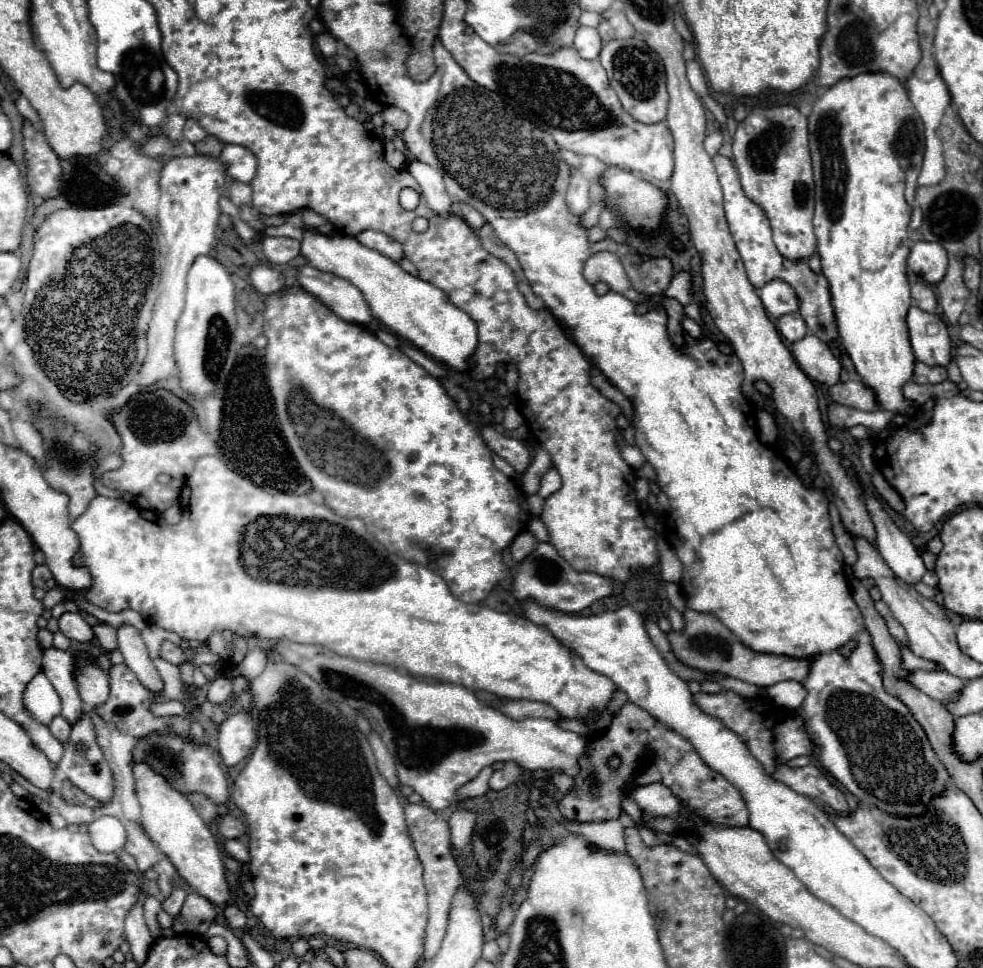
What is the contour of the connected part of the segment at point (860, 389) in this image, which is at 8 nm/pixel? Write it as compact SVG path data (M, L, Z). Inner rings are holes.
M862 380L838 382L838 384L830 386L828 394L832 396L834 402L844 404L844 406L852 406L852 408L858 408L858 410L872 412L872 410L878 408L876 392L872 388L866 388L866 384Z

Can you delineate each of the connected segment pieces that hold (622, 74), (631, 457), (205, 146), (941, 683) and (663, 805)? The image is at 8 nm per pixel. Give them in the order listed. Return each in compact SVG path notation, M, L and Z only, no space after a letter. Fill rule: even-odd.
M622 38L610 40L602 46L598 56L600 64L608 72L610 86L618 94L624 110L642 124L656 124L666 120L668 112L668 94L666 94L666 76L662 64L656 60L656 52L644 44L640 38Z
M618 438L618 442L620 442L620 450L622 450L624 460L626 460L634 470L640 470L642 464L644 464L644 454L642 454L636 446L628 446L622 438Z
M206 136L204 140L196 142L194 146L196 146L198 152L208 152L210 156L220 156L220 152L224 148L224 144L218 138L214 138L214 136Z
M912 670L902 680L940 702L954 698L964 686L964 682L958 676L952 676L948 672L928 672L928 670Z
M662 784L636 788L630 792L630 798L634 798L636 804L650 816L678 816L680 814L680 800L676 800L676 796L672 796L672 792Z

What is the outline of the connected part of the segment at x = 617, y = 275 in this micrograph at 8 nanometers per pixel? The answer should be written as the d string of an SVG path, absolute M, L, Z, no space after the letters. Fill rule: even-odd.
M598 252L598 254L590 256L586 260L584 276L590 284L606 282L610 286L610 290L620 292L622 296L628 296L634 302L642 302L646 298L646 296L634 292L634 288L630 288L630 280L624 274L624 266L622 266L620 258L612 252Z

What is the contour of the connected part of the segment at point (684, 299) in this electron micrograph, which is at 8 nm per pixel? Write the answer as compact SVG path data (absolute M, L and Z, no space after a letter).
M678 272L672 278L670 288L664 292L664 296L676 298L682 306L692 302L692 274L690 272Z

